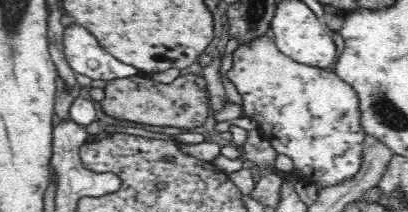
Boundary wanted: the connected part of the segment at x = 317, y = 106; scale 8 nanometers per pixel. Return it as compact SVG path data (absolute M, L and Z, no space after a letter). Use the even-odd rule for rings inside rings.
M271 32L239 45L232 53L232 60L232 68L226 76L242 96L246 116L258 123L257 131L273 145L277 153L293 160L299 180L307 184L316 184L321 191L323 188L343 184L343 180L351 180L357 176L364 158L363 142L366 136L361 125L359 97L349 83L328 69L295 62L277 48Z

